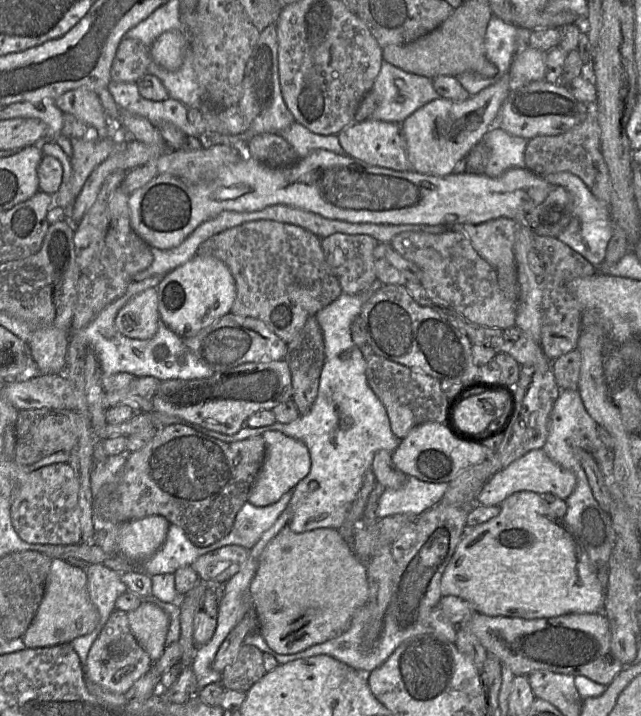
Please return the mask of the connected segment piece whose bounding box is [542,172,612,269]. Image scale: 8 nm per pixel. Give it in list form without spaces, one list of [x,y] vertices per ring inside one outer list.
[[[559,172],[542,176],[547,182],[564,187],[573,200],[573,216],[569,225],[558,235],[558,239],[581,254],[598,269],[606,256],[607,245],[612,237],[610,208],[599,201],[586,184],[576,175]]]

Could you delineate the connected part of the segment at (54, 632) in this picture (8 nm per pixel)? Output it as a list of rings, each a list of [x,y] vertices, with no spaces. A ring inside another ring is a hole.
[[[52,559],[43,598],[22,638],[27,648],[44,648],[70,643],[78,637],[91,633],[99,620],[99,612],[88,593],[86,569],[65,560]]]

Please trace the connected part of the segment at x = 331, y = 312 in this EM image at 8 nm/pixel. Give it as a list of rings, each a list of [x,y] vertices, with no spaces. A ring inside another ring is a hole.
[[[377,279],[369,288],[356,295],[349,295],[342,292],[335,301],[321,309],[315,315],[323,333],[325,346],[325,362],[320,375],[317,397],[307,414],[300,415],[296,420],[290,423],[275,422],[275,430],[264,430],[264,432],[279,431],[288,437],[303,442],[307,446],[310,454],[310,471],[307,476],[300,480],[293,488],[293,494],[290,501],[274,524],[260,536],[256,545],[250,549],[249,558],[242,565],[241,569],[221,586],[217,624],[214,634],[206,644],[196,648],[191,663],[191,668],[197,679],[198,691],[208,684],[221,682],[221,673],[213,668],[213,661],[228,633],[246,615],[249,585],[257,570],[258,558],[267,544],[283,529],[289,529],[295,533],[308,532],[318,528],[339,529],[346,519],[352,502],[358,495],[364,474],[368,470],[372,470],[372,462],[376,452],[379,450],[387,450],[392,453],[401,443],[402,439],[397,438],[391,430],[385,407],[367,382],[365,357],[360,348],[354,344],[351,337],[352,322],[360,316],[362,306],[383,285],[384,284]]]

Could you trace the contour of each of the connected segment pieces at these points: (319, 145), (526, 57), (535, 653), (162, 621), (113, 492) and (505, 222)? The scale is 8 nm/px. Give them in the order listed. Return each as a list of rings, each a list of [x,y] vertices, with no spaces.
[[[296,121],[278,134],[292,145],[300,159],[315,150],[327,150],[339,155],[345,154],[338,135],[313,133]]]
[[[525,47],[519,50],[510,65],[510,91],[530,82],[541,81],[546,75],[546,53]]]
[[[603,612],[570,613],[533,620],[489,617],[475,613],[466,623],[457,627],[475,635],[487,653],[495,655],[514,676],[549,671],[573,677],[583,676],[608,686],[625,667],[611,651],[610,623]]]
[[[143,599],[140,606],[127,613],[129,626],[141,647],[155,663],[163,654],[170,619],[156,603]]]
[[[181,424],[164,426],[157,429],[155,437],[143,448],[130,452],[118,479],[100,488],[95,497],[95,512],[115,523],[163,516],[170,524],[181,527],[196,546],[209,546],[232,530],[236,514],[248,501],[250,489],[265,458],[266,444],[262,435],[223,442]]]
[[[499,217],[481,224],[464,224],[462,231],[479,255],[496,268],[502,265],[516,265],[514,243],[517,228],[517,223],[513,219]]]

